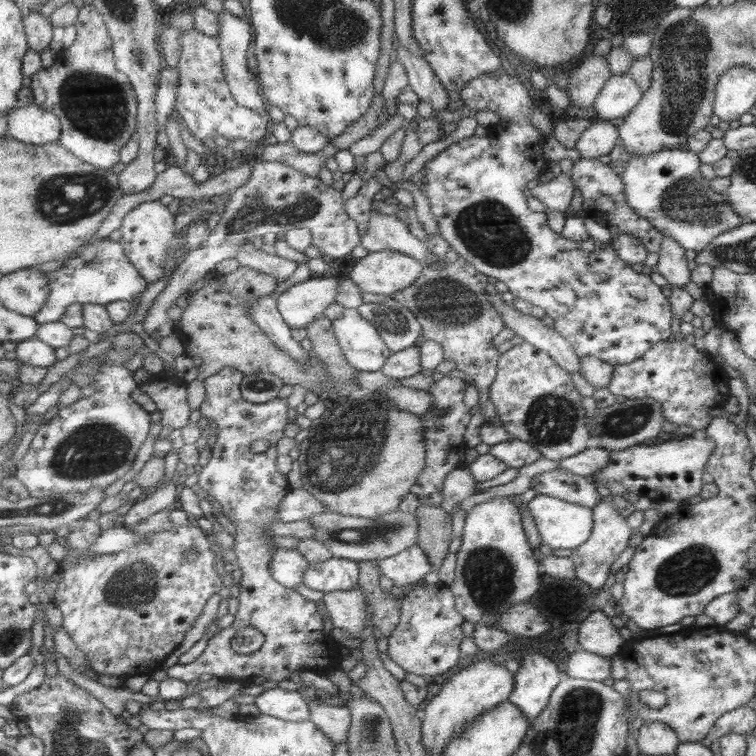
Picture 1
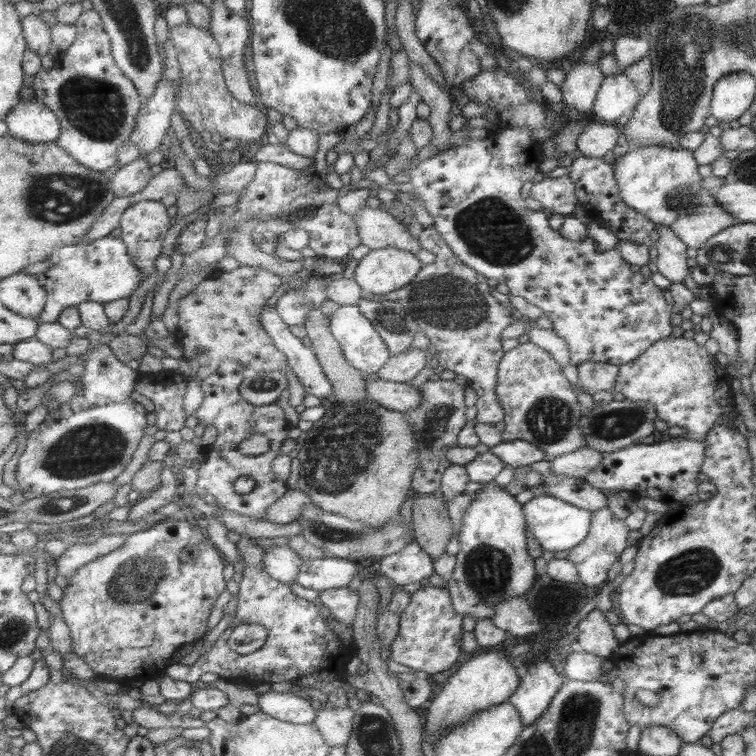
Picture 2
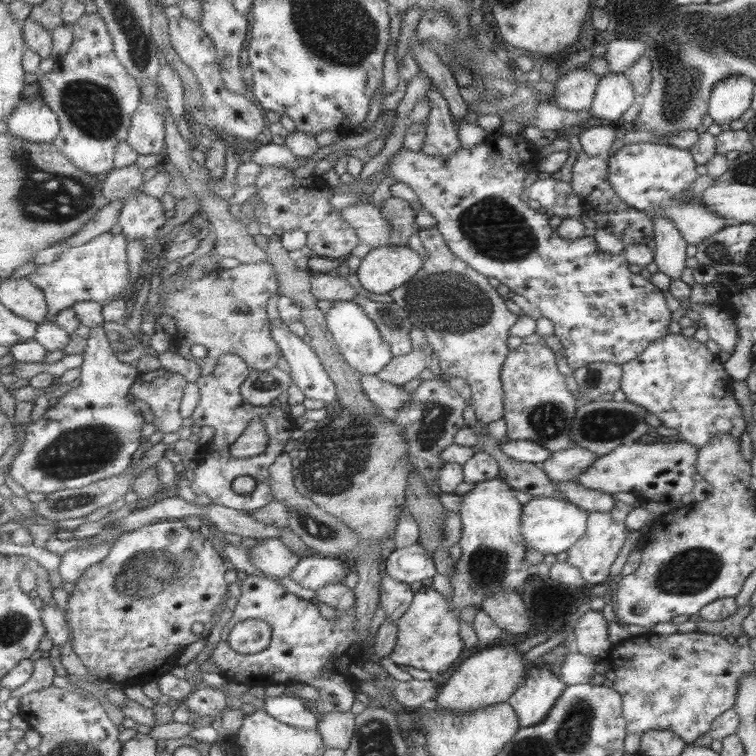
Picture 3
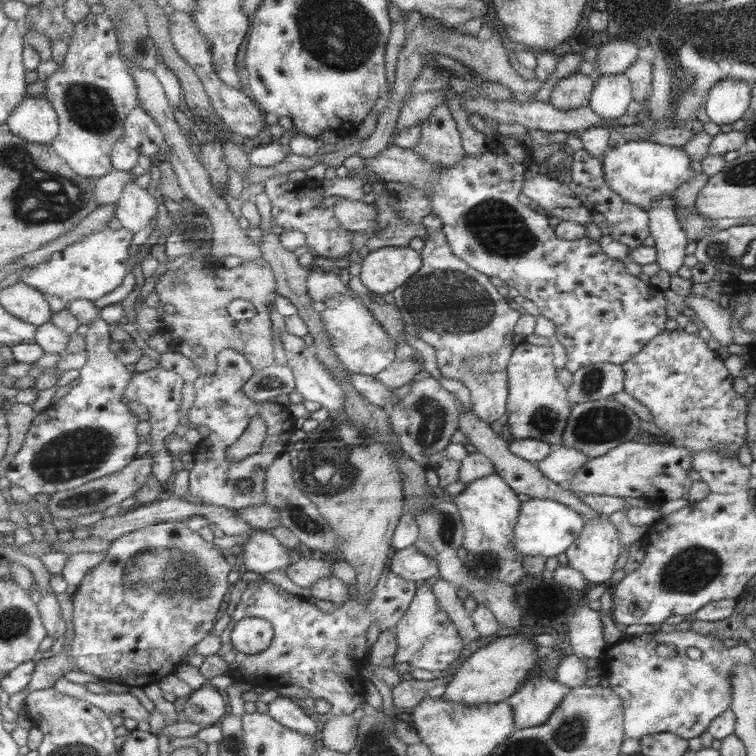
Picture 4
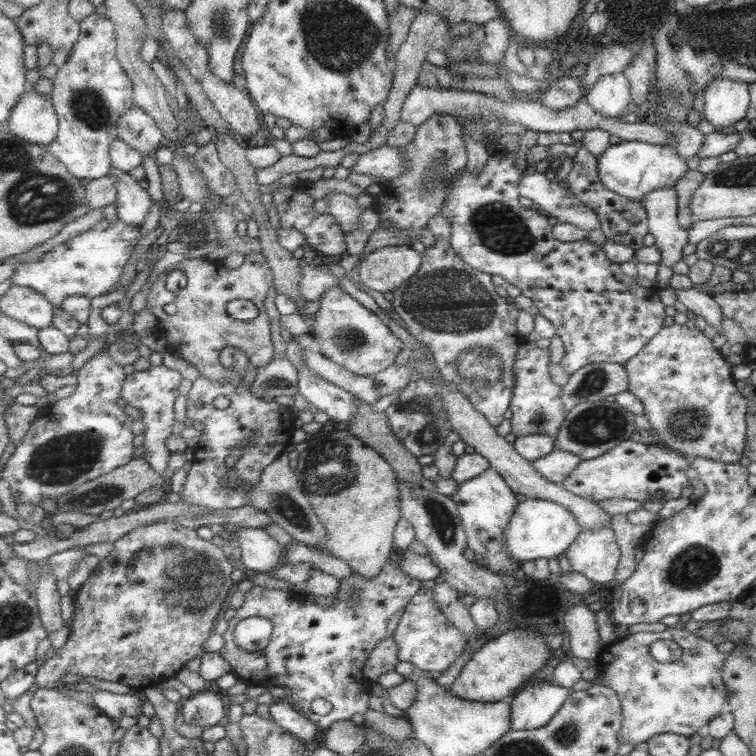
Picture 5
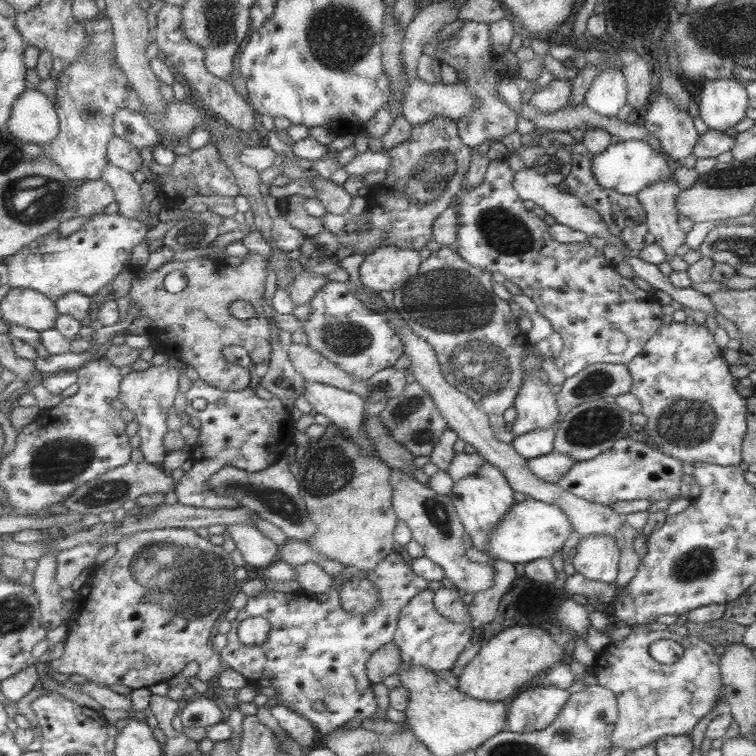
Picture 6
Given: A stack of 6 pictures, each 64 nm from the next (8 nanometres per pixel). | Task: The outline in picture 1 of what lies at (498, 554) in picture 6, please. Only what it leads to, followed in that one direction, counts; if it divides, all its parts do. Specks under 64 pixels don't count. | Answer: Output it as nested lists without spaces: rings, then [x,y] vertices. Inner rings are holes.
[[[536,493],[526,504],[527,512],[529,512],[529,516],[535,524],[540,542],[547,545],[549,549],[569,549],[573,551],[583,541],[587,540],[591,533],[592,509],[590,508],[539,493]]]

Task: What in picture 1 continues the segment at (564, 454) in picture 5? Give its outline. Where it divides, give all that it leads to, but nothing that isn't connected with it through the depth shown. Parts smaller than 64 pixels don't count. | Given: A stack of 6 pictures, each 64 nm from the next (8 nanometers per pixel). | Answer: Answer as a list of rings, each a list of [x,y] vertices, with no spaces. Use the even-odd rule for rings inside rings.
[[[590,444],[585,450],[576,455],[558,460],[559,465],[557,465],[557,468],[590,478],[597,470],[607,465],[609,453],[611,451]]]

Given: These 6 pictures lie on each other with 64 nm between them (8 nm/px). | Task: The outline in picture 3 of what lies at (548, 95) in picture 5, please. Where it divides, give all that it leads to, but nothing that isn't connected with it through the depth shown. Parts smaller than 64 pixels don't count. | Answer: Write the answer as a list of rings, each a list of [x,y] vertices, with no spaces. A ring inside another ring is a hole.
[[[586,68],[569,70],[554,83],[554,97],[550,102],[575,113],[589,111],[598,80],[599,77]]]

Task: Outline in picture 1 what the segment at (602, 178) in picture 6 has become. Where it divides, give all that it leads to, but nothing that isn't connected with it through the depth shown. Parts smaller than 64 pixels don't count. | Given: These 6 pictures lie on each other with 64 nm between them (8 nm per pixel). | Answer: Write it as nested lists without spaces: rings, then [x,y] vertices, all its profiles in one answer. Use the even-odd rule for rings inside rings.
[[[663,148],[647,155],[631,155],[627,165],[619,174],[625,203],[629,208],[647,219],[649,224],[662,234],[662,237],[669,237],[679,243],[683,250],[694,250],[696,253],[705,248],[717,234],[727,229],[731,230],[735,225],[739,226],[743,222],[741,216],[726,204],[724,194],[717,194],[709,188],[709,181],[699,172],[700,163],[695,152],[680,148]]]

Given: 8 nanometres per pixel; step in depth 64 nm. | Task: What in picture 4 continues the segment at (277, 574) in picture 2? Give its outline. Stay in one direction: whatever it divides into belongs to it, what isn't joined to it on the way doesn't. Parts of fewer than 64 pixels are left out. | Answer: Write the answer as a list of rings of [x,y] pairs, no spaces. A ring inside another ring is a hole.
[[[258,530],[248,536],[243,550],[244,571],[251,576],[269,572],[285,572],[297,561],[293,552],[286,548],[271,531]]]

